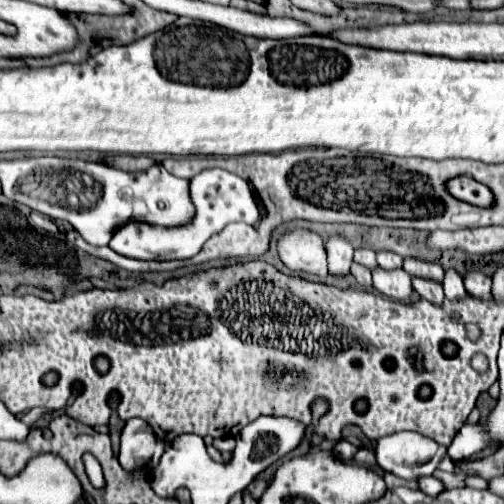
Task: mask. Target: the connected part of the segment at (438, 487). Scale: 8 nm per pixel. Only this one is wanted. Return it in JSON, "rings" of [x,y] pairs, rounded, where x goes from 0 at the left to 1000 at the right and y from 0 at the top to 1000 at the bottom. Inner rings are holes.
{"rings":[[[847,944],[847,948],[831,948],[831,972],[851,984],[867,984],[879,972],[879,960],[867,948]]]}

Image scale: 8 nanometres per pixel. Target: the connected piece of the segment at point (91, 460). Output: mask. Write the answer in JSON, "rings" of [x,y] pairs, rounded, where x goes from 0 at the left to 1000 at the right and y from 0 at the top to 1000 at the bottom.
{"rings":[[[173,901],[173,905],[165,905],[165,917],[169,917],[169,935],[181,960],[188,968],[200,968],[204,964],[204,937],[200,937],[200,921],[192,917],[192,909],[185,901]]]}

